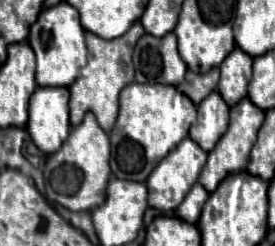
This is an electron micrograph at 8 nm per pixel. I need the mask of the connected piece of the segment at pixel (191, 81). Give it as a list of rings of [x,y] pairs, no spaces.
[[[212,68],[212,70],[206,72],[206,74],[198,74],[198,72],[188,70],[188,76],[186,76],[184,82],[178,86],[178,90],[184,92],[194,104],[198,104],[200,100],[204,100],[204,96],[208,96],[210,92],[216,90],[218,76],[220,76],[218,68]]]

